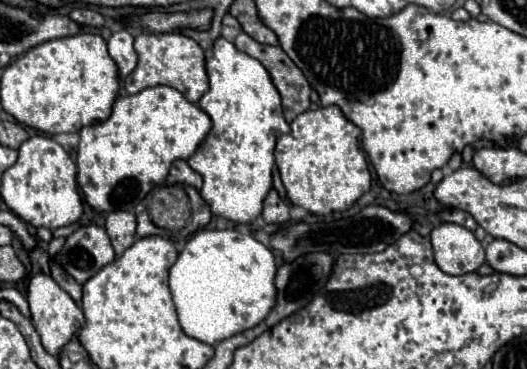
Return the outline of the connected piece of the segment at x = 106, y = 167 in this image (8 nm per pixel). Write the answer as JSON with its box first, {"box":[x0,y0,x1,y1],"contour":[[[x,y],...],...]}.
{"box":[77,86,211,212],"contour":[[[153,86],[133,96],[119,96],[107,120],[79,132],[77,184],[85,202],[95,212],[133,212],[155,184],[165,182],[173,160],[187,160],[195,154],[209,130],[211,118],[171,86]]]}

